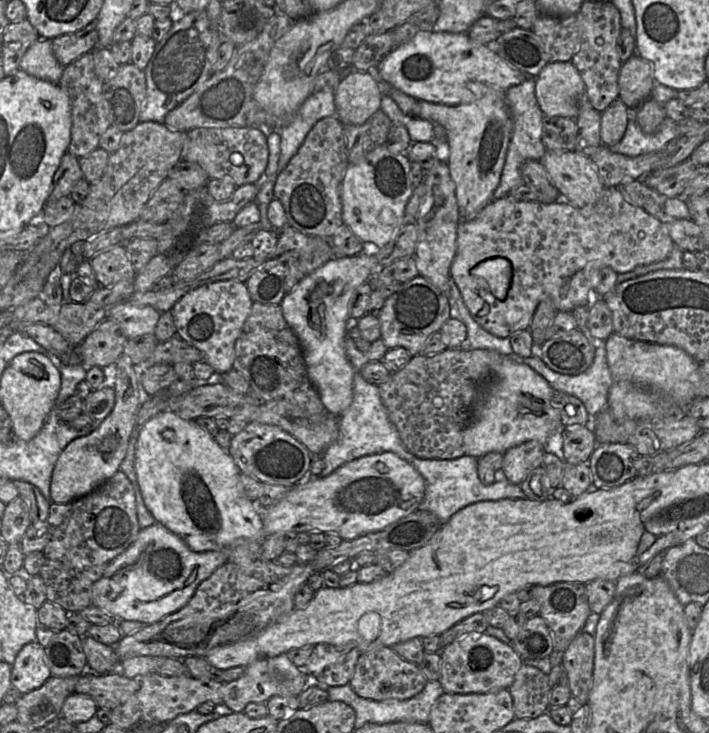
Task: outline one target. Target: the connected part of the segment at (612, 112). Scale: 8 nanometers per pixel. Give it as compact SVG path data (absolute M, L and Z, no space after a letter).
M617 98L601 113L602 144L612 146L623 138L631 110L633 109L629 109L621 99Z

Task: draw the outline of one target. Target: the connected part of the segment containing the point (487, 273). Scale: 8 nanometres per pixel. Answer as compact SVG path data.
M490 258L475 266L471 275L476 279L485 280L490 292L497 299L503 300L511 286L512 265L506 258Z

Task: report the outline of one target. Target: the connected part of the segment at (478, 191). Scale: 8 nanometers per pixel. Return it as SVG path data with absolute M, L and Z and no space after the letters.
M478 81L469 82L467 87L474 94L474 100L460 105L444 105L416 99L392 86L389 91L389 96L405 115L428 120L433 124L441 125L445 129L446 141L449 146L448 166L451 178L456 186L456 199L461 220L473 219L492 201L492 195L500 183L508 146L513 134L513 121L506 103L506 92L488 87Z

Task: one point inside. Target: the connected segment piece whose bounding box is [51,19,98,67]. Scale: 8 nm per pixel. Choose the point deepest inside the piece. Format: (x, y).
(67, 48)

